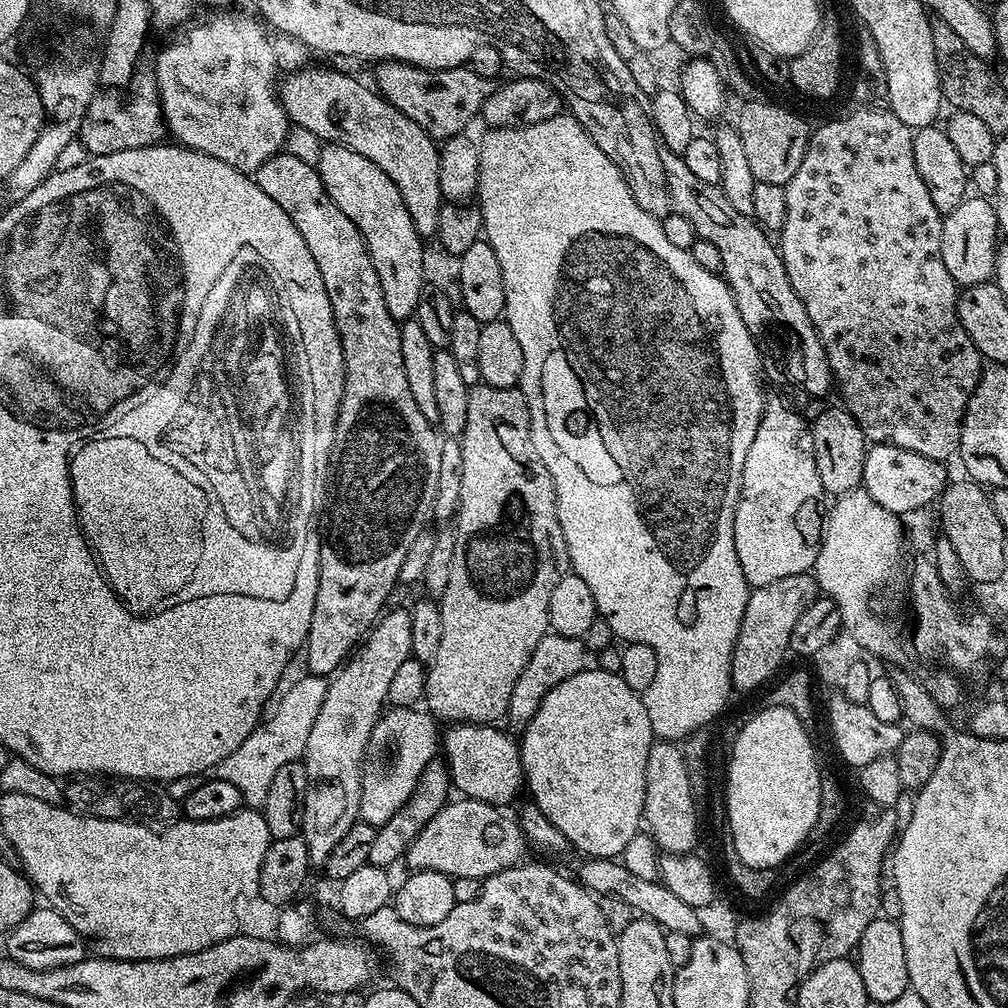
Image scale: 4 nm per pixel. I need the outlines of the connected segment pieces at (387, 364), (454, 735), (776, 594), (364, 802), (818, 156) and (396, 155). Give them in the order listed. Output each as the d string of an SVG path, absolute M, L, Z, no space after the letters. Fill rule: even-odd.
M284 150L262 162L254 173L254 179L261 190L270 194L270 198L274 198L274 202L290 214L294 226L298 226L298 234L306 238L306 246L310 246L310 254L314 254L314 262L318 262L318 270L322 273L322 283L330 298L330 310L334 310L334 322L344 355L344 393L326 465L329 480L328 525L324 528L324 540L319 541L317 597L314 598L313 618L302 649L302 657L308 663L307 671L311 675L328 678L368 635L372 625L385 611L388 595L401 583L399 571L402 570L402 562L414 538L425 531L424 523L429 523L432 514L438 491L442 440L410 395L406 369L402 366L400 324L390 310L386 310L382 282L378 282L378 270L374 270L364 236L358 226L354 226L354 222L338 210L334 198L326 194L326 186L316 166L307 165L301 158Z
M457 724L445 727L442 732L442 760L448 765L448 779L451 787L456 788L461 797L469 800L481 800L487 804L508 806L512 799L519 794L520 788L525 787L524 764L520 761L520 749L517 741L507 736L509 733L503 727L491 724Z
M812 572L793 574L791 578L782 578L778 582L770 582L770 586L749 591L746 614L742 614L742 626L732 655L733 689L740 691L741 688L742 691L748 692L759 684L767 685L780 672L780 663L783 662L784 656L789 655L788 643L794 622L802 618L804 611L816 599L818 589L816 577Z
M389 707L376 721L370 741L373 749L392 751L389 764L376 764L365 771L360 785L360 820L365 824L382 827L406 801L414 794L420 781L422 770L438 756L438 727L431 712L416 708ZM389 711L389 712L388 712ZM421 711L421 712L420 712Z
M860 106L852 111L856 112L841 120L828 120L817 132L815 129L809 135L806 158L802 158L802 166L798 166L794 178L790 178L790 182L784 185L786 222L778 234L778 251L786 266L790 286L794 286L798 298L802 298L802 306L806 306L806 314L810 314L810 322L826 350L832 379L838 392L840 388L840 396L844 399L843 407L858 422L865 441L872 444L893 444L902 450L944 462L951 452L953 455L959 449L960 427L966 406L974 394L976 383L980 381L982 357L974 342L970 342L970 334L962 330L962 322L958 318L958 285L954 278L950 278L946 262L942 262L942 213L930 199L930 190L926 190L926 182L922 182L918 166L914 166L913 129L907 128L902 118L895 116L887 106Z
M312 67L289 72L279 81L280 105L289 121L297 128L310 130L323 142L341 144L362 154L362 158L370 158L398 186L398 194L402 194L421 238L435 237L440 207L446 203L438 174L437 141L385 100L375 87L367 88L362 81L332 68Z

